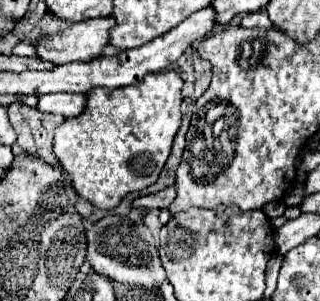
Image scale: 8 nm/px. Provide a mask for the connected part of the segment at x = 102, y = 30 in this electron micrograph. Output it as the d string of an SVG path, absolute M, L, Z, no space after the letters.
M113 17L75 23L61 33L41 39L37 43L37 53L41 59L55 65L97 59L109 45L109 33L115 25L117 21Z

